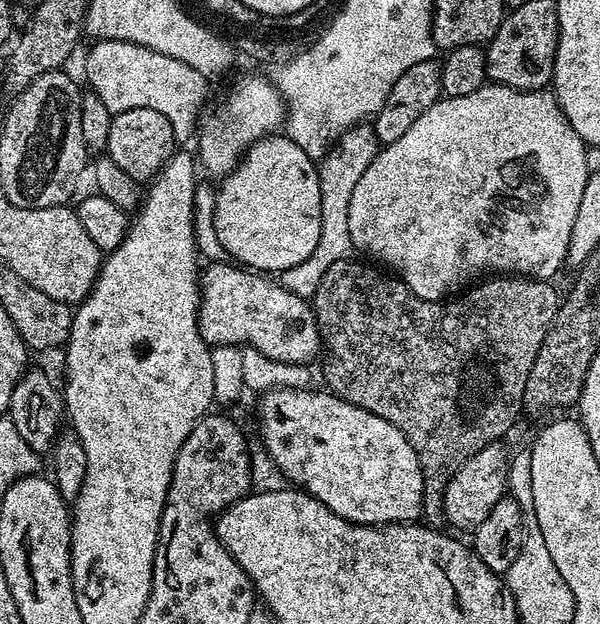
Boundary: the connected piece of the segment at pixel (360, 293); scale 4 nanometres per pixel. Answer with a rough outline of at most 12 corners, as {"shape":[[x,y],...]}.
{"shape":[[364,260],[311,299],[326,386],[403,431],[424,524],[518,420],[545,279],[419,299]]}

